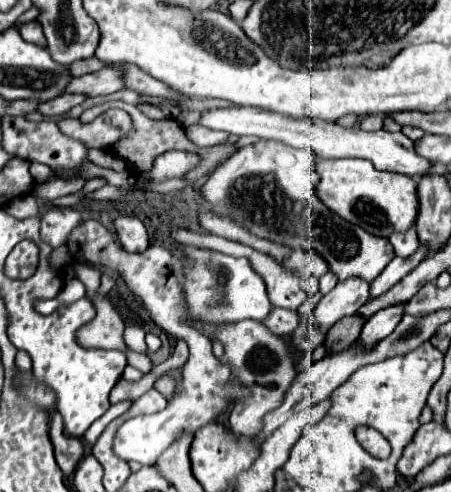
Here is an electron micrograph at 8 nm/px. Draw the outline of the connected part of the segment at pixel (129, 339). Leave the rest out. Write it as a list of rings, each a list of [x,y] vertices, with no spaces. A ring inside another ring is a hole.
[[[126,324],[126,328],[124,328],[124,344],[126,344],[128,350],[134,350],[134,352],[146,352],[144,330],[142,330],[140,326]]]

